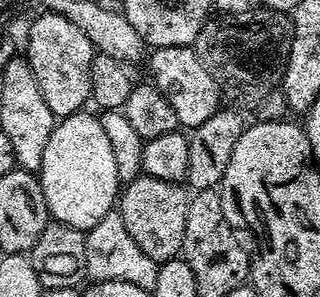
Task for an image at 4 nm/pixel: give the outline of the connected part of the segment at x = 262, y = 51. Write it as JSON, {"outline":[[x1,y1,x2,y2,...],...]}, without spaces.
{"outline":[[209,18,201,26,193,45,197,58,201,58,201,66,209,70,213,82,219,88,219,95,227,100,232,109,243,108,258,109,259,104,265,98,269,98,271,92,276,91,283,83,283,75,289,62,291,53,292,29,283,24,262,24,261,21,251,18,246,22,232,22,227,18]]}

